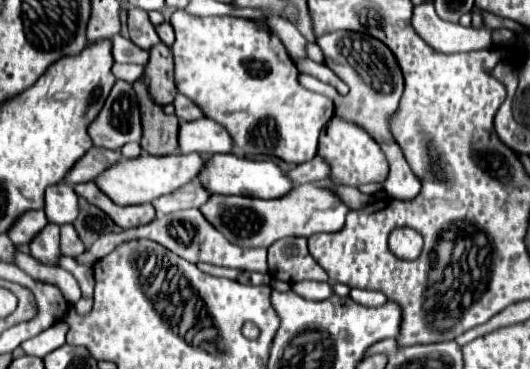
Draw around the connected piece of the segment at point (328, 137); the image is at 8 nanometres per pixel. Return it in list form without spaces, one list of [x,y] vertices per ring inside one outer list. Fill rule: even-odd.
[[[333,117],[327,129],[321,133],[317,154],[329,164],[330,179],[337,185],[358,187],[363,183],[383,183],[389,173],[387,159],[381,147],[373,141],[373,137],[365,129],[357,127],[355,123],[337,117]]]

